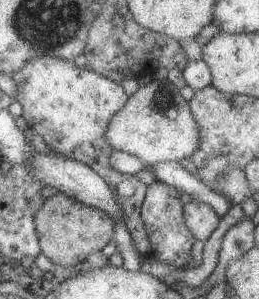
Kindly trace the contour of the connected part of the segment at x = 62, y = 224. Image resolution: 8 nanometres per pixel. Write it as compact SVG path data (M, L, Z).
M57 192L46 199L46 204L37 214L37 230L43 254L54 267L74 267L85 262L94 252L113 244L116 225L110 214L82 203L76 198Z

